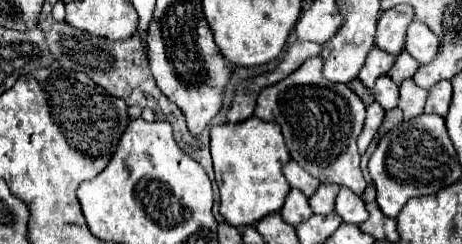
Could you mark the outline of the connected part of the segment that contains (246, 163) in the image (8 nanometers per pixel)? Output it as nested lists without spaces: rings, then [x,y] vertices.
[[[257,116],[237,124],[219,124],[211,128],[211,156],[215,182],[219,186],[219,214],[231,226],[249,226],[271,212],[279,212],[289,184],[281,172],[289,162],[289,152],[283,134],[275,122],[265,122]]]

